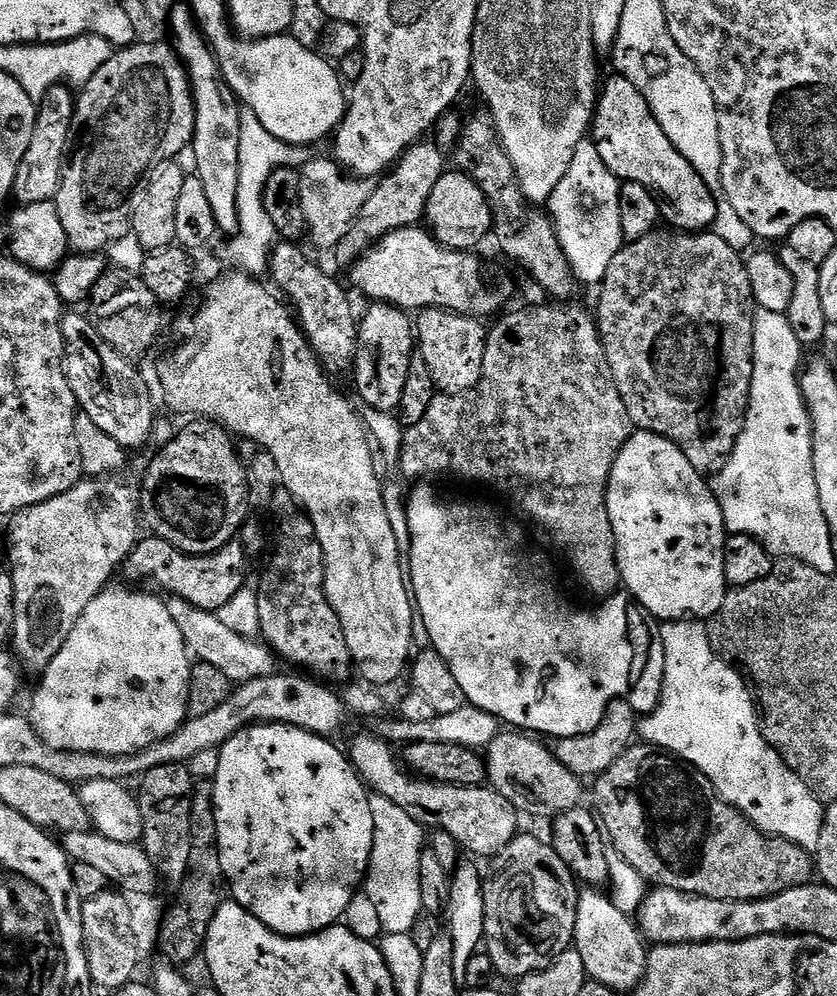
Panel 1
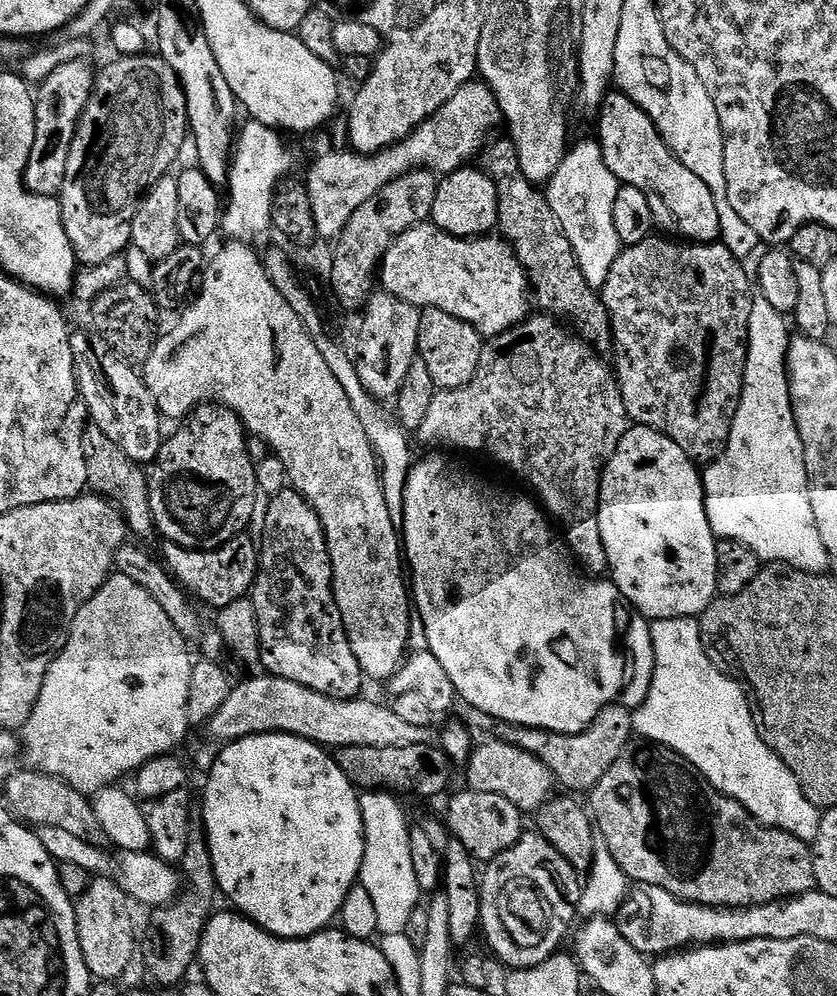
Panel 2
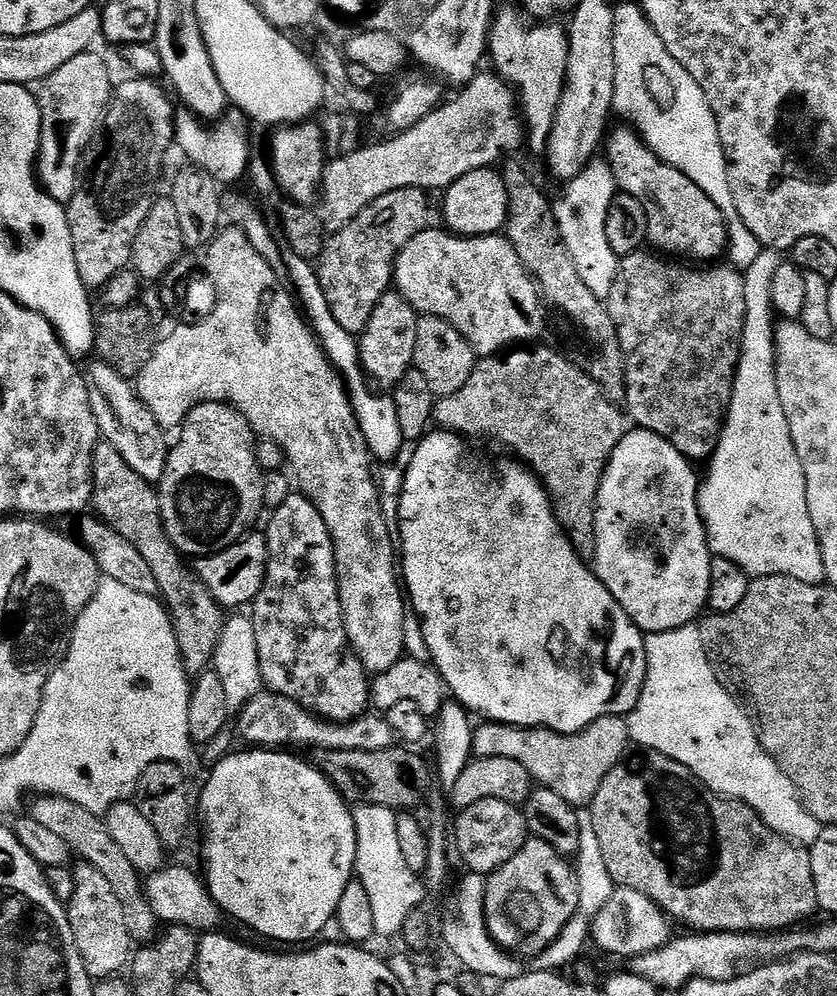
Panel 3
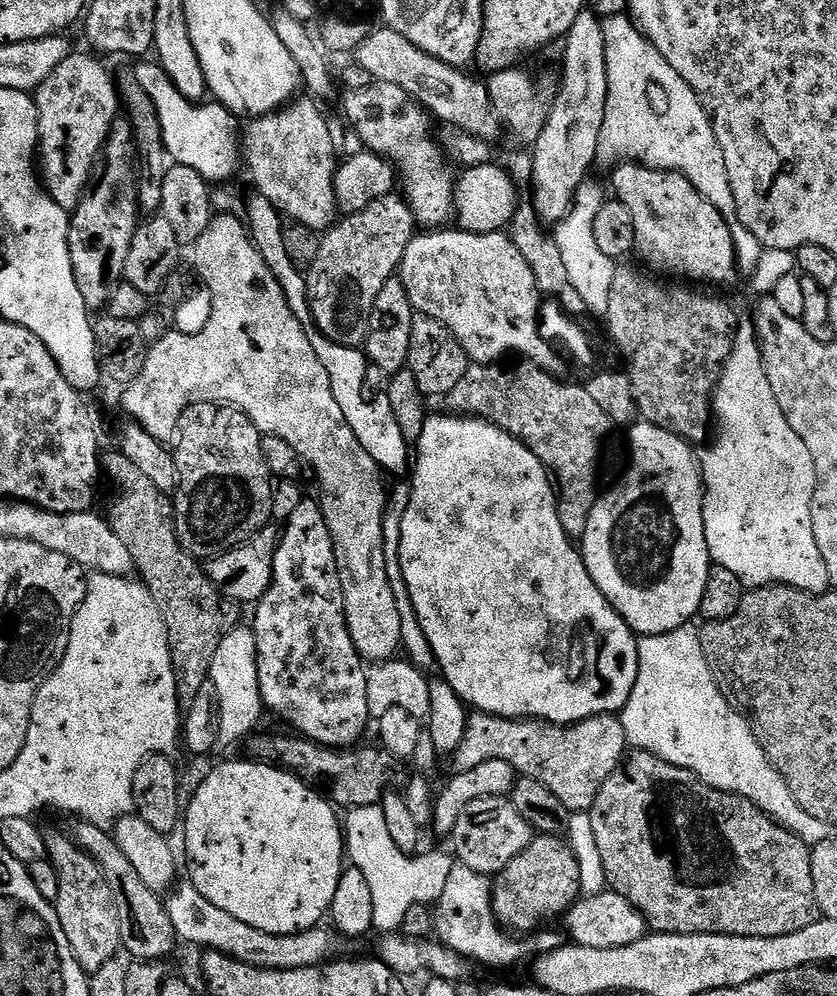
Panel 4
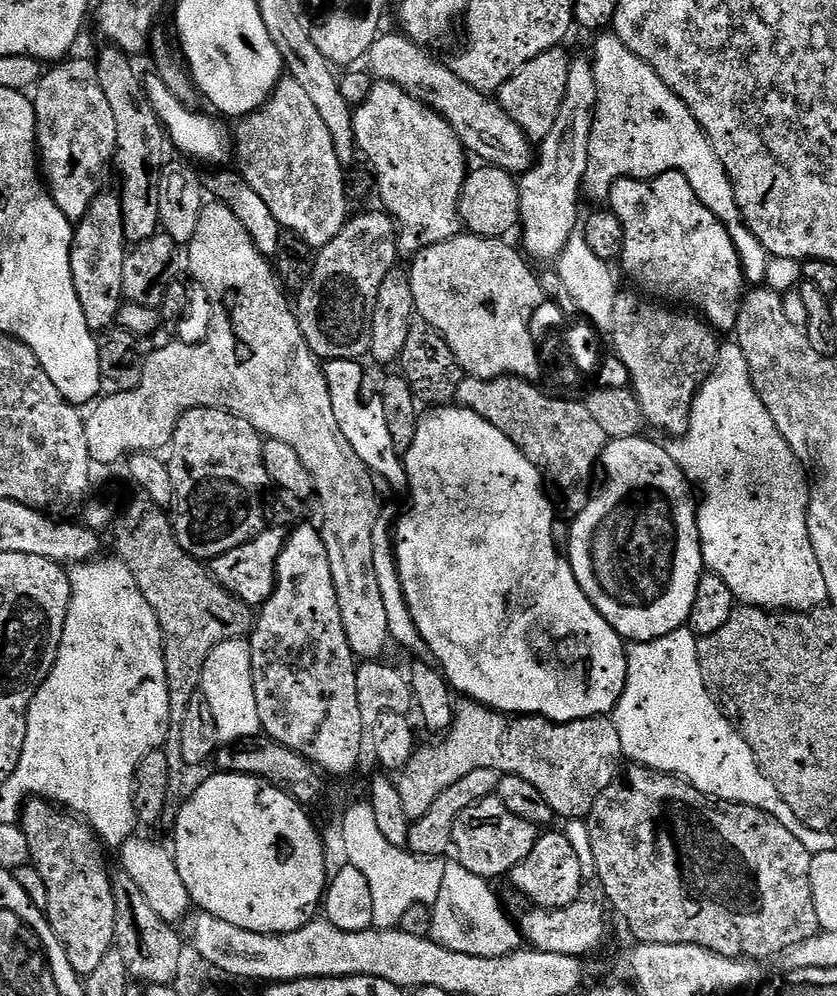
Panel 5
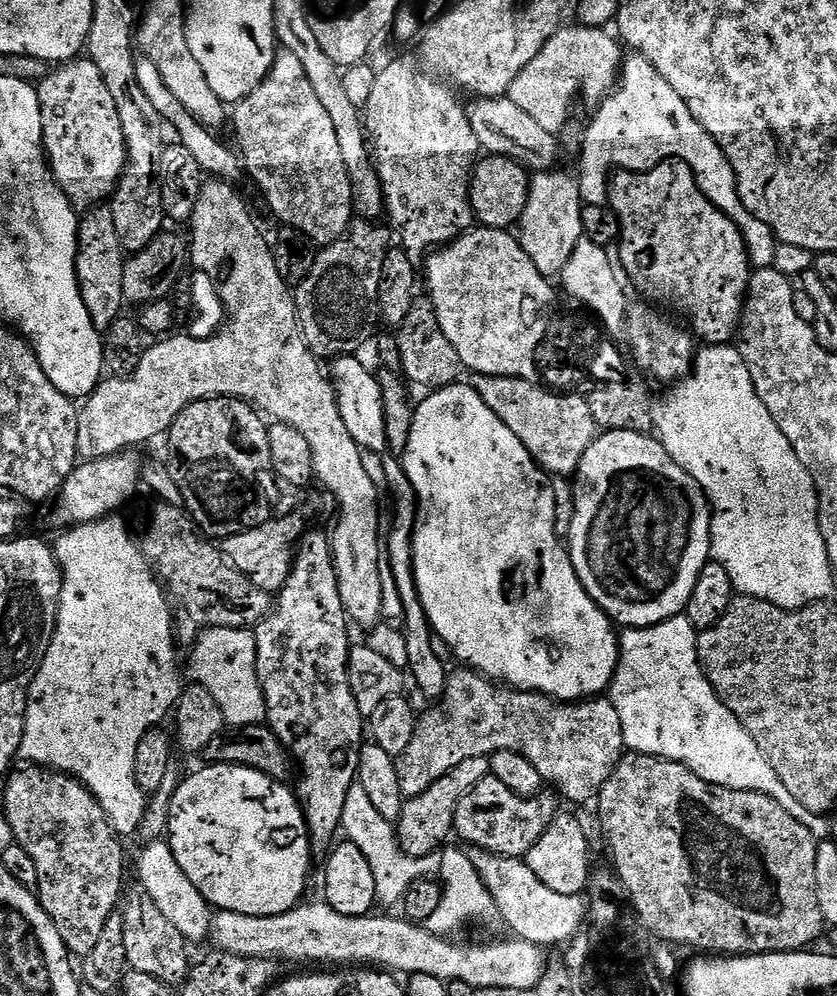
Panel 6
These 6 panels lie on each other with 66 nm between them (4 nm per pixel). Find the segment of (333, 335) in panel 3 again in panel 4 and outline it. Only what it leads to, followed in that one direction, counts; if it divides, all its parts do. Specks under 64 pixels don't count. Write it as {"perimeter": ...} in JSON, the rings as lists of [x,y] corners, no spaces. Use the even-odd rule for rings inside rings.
{"perimeter":[[[253,195],[247,203],[246,222],[249,235],[256,244],[263,260],[266,261],[269,270],[274,273],[276,281],[282,286],[287,305],[298,318],[299,324],[306,330],[310,338],[310,346],[314,348],[318,360],[326,369],[330,377],[332,393],[338,402],[346,422],[354,432],[361,448],[373,455],[379,467],[385,471],[398,470],[406,464],[406,450],[409,451],[409,443],[402,434],[398,420],[394,417],[393,408],[387,393],[380,393],[380,396],[368,398],[366,394],[366,382],[368,380],[368,368],[370,362],[365,351],[360,348],[346,347],[344,344],[336,343],[328,336],[322,334],[313,320],[312,311],[308,304],[308,281],[307,277],[294,266],[286,251],[286,244],[282,241],[282,230],[284,220],[281,213],[277,211],[272,203],[264,196]]]}

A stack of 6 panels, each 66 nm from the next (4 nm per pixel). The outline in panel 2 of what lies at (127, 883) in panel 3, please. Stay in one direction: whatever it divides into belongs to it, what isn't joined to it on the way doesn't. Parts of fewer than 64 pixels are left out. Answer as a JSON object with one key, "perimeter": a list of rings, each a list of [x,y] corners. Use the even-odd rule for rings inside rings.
{"perimeter":[[[35,770],[23,771],[13,771],[8,777],[8,785],[2,790],[2,796],[8,799],[7,807],[23,823],[35,826],[37,829],[58,827],[94,845],[100,846],[105,843],[106,837],[102,830],[102,822],[98,822],[98,814],[89,797],[74,790],[65,780],[59,780],[57,776],[47,776],[45,772]]]}

